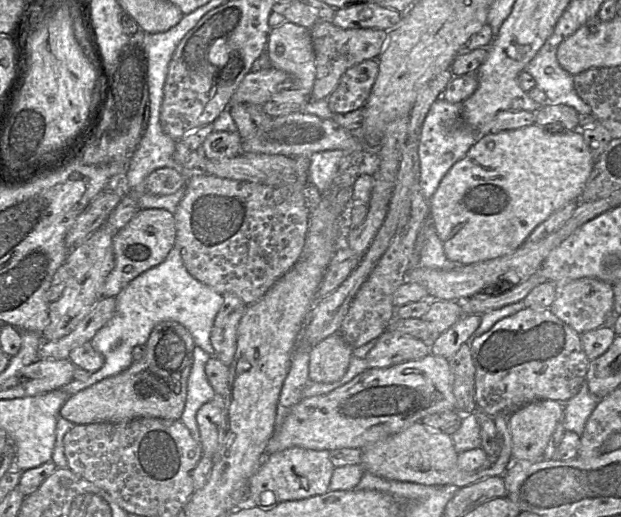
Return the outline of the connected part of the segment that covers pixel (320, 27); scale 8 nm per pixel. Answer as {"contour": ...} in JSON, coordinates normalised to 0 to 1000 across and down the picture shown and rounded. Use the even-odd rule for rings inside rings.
{"contour":[[[512,39],[499,56],[507,103],[509,147],[501,193],[520,193],[543,170],[549,147],[570,126],[609,114],[625,77],[625,60],[612,56],[551,56],[533,41]]]}

